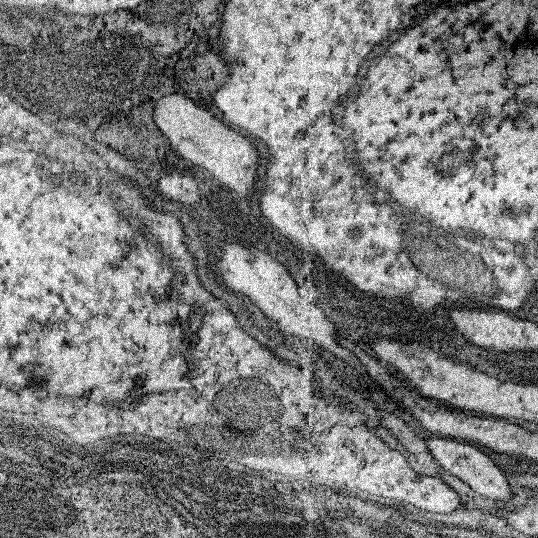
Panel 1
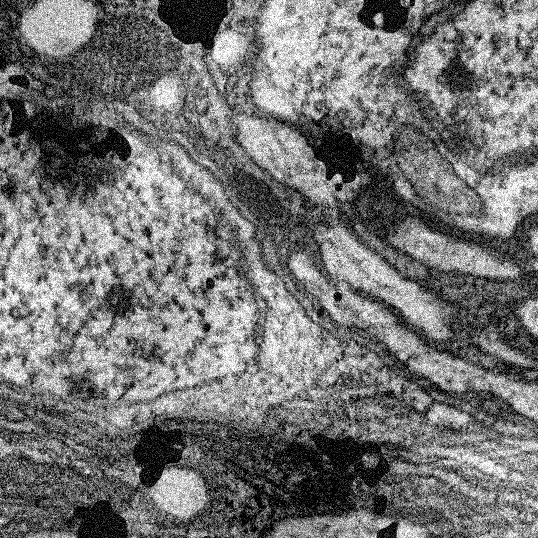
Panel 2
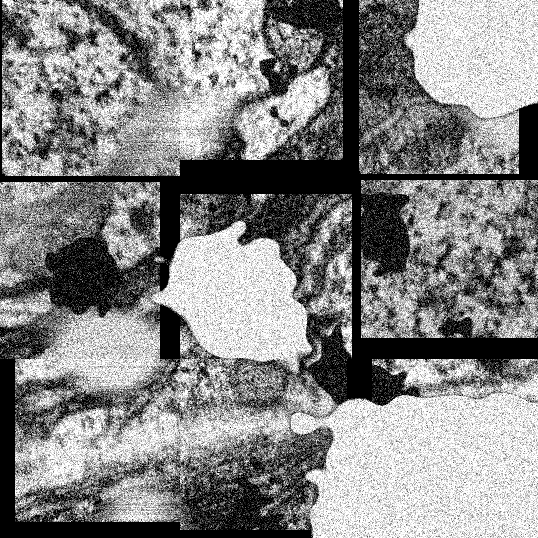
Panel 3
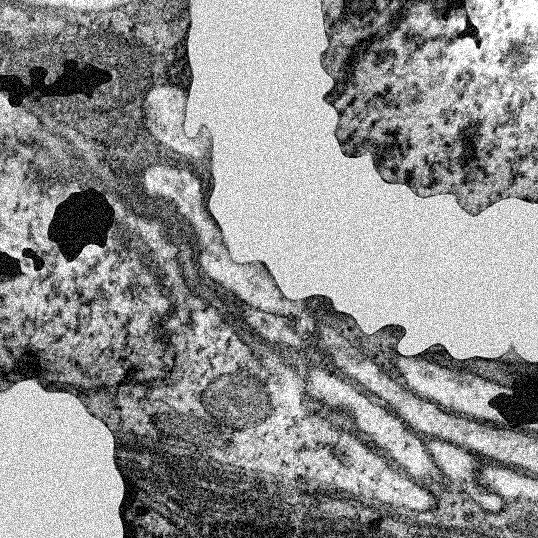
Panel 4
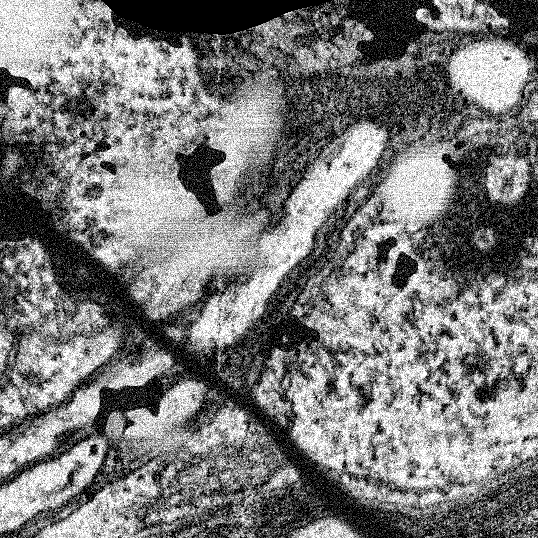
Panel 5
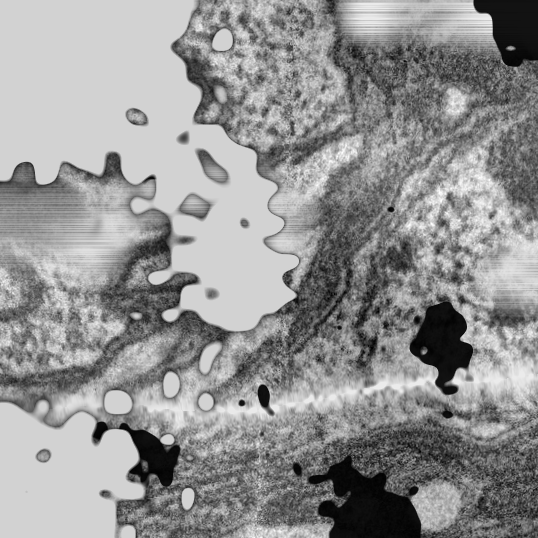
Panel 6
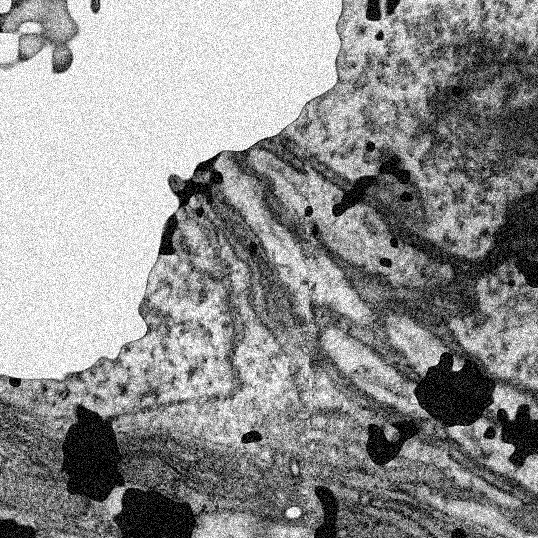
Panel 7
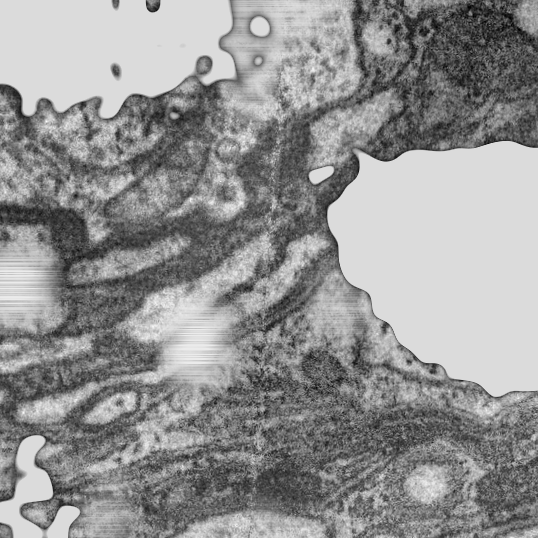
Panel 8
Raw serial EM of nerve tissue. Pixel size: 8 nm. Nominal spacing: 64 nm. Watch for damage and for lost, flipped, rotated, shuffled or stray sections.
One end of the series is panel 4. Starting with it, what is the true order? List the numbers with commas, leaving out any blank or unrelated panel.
4, 1, 3, 8, 2, 6, 7, 5

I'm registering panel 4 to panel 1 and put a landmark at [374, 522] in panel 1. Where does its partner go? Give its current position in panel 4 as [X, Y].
[361, 521]

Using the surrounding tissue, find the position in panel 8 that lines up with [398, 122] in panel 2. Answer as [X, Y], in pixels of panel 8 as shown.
[208, 114]

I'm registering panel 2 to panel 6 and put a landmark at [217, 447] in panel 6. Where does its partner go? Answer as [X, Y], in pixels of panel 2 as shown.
[392, 426]

